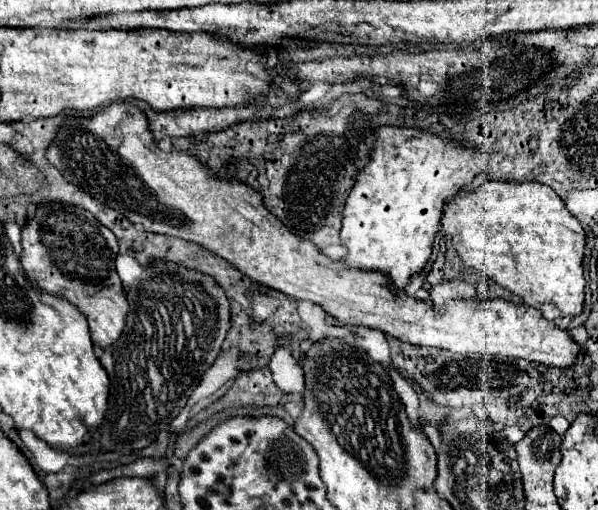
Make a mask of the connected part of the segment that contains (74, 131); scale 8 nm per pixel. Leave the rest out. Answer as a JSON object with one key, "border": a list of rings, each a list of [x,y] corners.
{"border":[[[112,103],[92,117],[66,117],[56,133],[56,139],[46,149],[46,159],[64,175],[68,183],[78,185],[96,201],[106,203],[114,211],[126,215],[126,219],[136,227],[198,243],[226,259],[252,281],[286,293],[294,299],[318,303],[328,315],[346,325],[380,329],[382,333],[412,345],[438,347],[462,355],[506,355],[558,369],[572,369],[580,353],[580,347],[574,343],[570,333],[558,329],[552,321],[546,321],[534,307],[516,305],[506,299],[454,299],[448,301],[442,311],[436,311],[426,301],[408,297],[402,289],[396,291],[390,279],[380,271],[352,269],[342,261],[330,261],[314,243],[294,235],[286,225],[282,225],[282,221],[278,221],[266,209],[262,195],[252,187],[240,181],[218,179],[204,163],[200,163],[200,159],[186,151],[160,151],[152,131],[148,129],[148,117],[136,105]]]}

